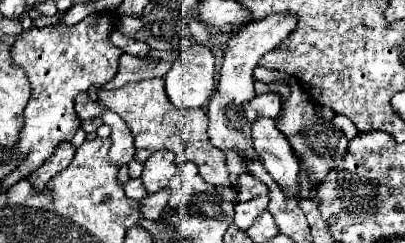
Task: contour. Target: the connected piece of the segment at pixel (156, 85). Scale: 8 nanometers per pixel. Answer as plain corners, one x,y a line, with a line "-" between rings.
163,78
129,82
123,88
117,88
117,90
99,90
97,96
99,96
99,102
103,102
107,108
117,112
125,120
125,124
129,126
129,130
133,134
135,148
145,148
149,152
173,150
175,152
175,164
191,160
191,162
197,164
203,180
207,180
211,186
231,188
225,154
219,148
215,148
211,144
209,136
207,136
207,114
205,114
205,110
203,108
193,108
193,110
175,108
165,94

